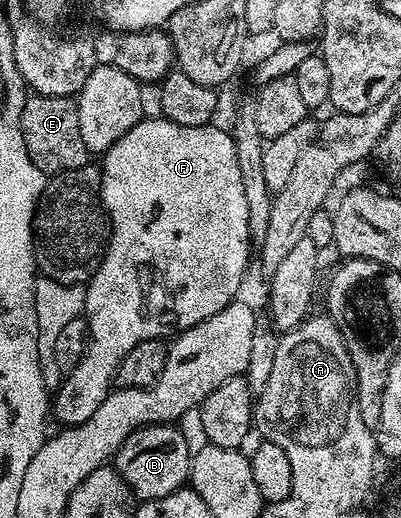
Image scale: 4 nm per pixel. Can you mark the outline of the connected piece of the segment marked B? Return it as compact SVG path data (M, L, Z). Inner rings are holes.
M173 424L160 426L140 426L117 449L115 469L127 483L134 499L150 502L163 496L171 496L171 492L182 489L189 482L191 465L191 449L185 434Z

